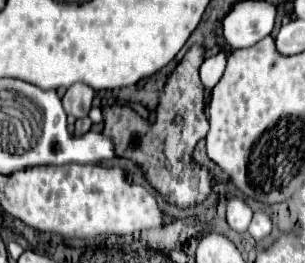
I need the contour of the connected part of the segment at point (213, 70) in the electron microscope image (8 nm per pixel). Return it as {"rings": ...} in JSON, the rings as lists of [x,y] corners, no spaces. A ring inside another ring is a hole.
{"rings":[[[224,53],[208,57],[202,63],[202,67],[200,67],[200,79],[202,79],[202,83],[204,83],[206,89],[212,89],[220,81],[220,77],[224,73],[224,67],[226,67],[226,55]]]}

